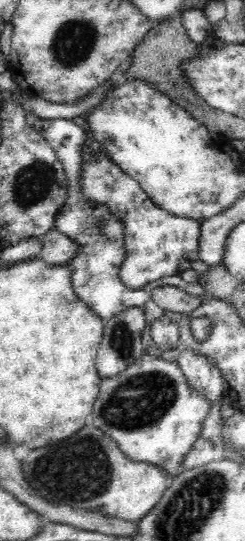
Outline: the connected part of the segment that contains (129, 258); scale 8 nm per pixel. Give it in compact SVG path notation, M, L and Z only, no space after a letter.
M87 141L89 147L101 154L98 158L90 155L82 158L79 183L83 200L97 206L108 207L111 215L123 227L122 239L126 258L122 261L119 276L131 289L156 282L161 277L180 275L191 269L191 263L198 259L201 220L199 218L177 217L152 201L150 195L135 178L129 177L115 165L101 150L99 142Z

